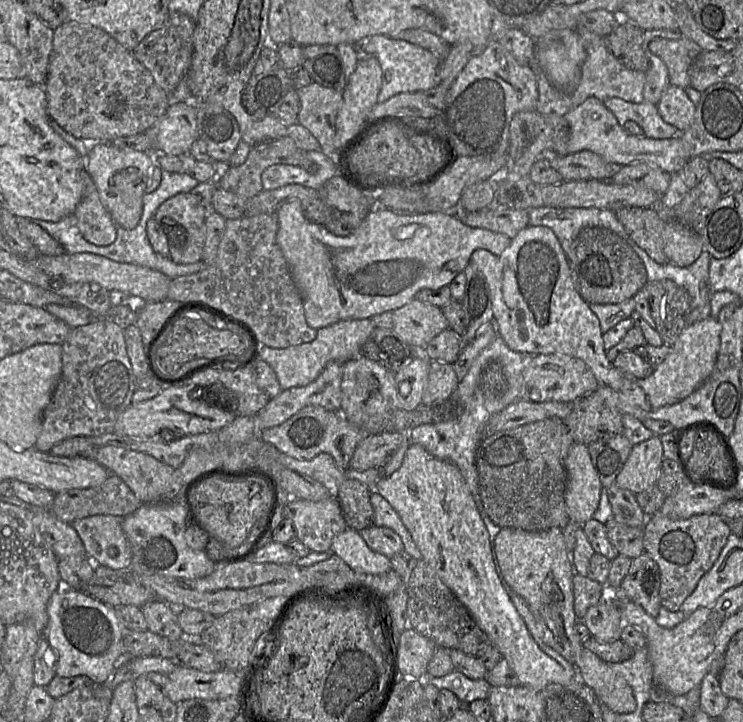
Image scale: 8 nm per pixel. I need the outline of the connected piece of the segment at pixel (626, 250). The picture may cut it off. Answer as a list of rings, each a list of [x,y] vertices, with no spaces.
[[[608,228],[582,229],[567,258],[574,286],[588,304],[616,304],[631,299],[648,281],[640,257],[625,239]]]

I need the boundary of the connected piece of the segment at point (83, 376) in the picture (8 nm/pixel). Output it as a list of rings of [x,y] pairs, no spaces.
[[[95,319],[88,325],[72,328],[62,345],[62,373],[51,399],[42,413],[42,427],[34,448],[50,452],[51,448],[71,437],[91,437],[113,433],[119,416],[132,404],[132,396],[138,388],[127,354],[124,329],[118,324]]]

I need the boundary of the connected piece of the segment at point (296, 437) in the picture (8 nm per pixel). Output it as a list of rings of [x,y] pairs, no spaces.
[[[309,405],[282,424],[260,430],[258,436],[273,444],[282,453],[298,460],[310,460],[321,453],[330,454],[336,465],[346,470],[356,446],[366,435],[365,431],[351,424],[340,411],[329,411],[318,405]]]

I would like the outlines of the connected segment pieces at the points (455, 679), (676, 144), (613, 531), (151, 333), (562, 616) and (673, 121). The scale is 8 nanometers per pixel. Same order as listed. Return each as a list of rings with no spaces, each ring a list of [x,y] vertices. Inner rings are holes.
[[[453,670],[443,677],[427,675],[427,682],[439,690],[447,689],[454,693],[463,705],[468,705],[474,700],[485,700],[489,696],[491,685],[485,678],[470,679],[462,673]]]
[[[589,97],[577,107],[563,115],[567,120],[571,137],[565,148],[556,150],[557,155],[567,155],[582,150],[591,151],[605,161],[620,166],[645,163],[669,174],[682,170],[691,159],[678,136],[667,139],[652,139],[631,135],[619,124],[615,115],[596,97]]]
[[[610,519],[605,523],[607,537],[619,555],[631,559],[644,552],[644,526],[632,527]]]
[[[164,300],[146,303],[139,308],[135,325],[139,328],[144,345],[148,347],[164,329],[170,319],[179,311],[183,302]]]
[[[501,528],[494,539],[494,554],[507,584],[529,606],[543,633],[544,642],[576,665],[583,646],[575,625],[579,621],[574,612],[573,563],[570,561],[561,528],[539,531]]]
[[[669,85],[657,104],[662,119],[680,132],[693,123],[696,105],[687,96],[685,89]]]

